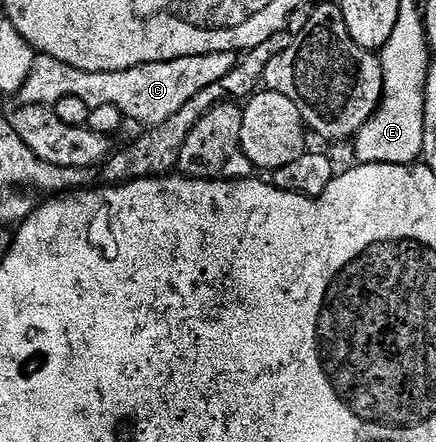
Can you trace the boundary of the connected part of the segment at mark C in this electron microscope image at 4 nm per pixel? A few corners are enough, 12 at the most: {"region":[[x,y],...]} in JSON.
{"region":[[233,52],[114,73],[37,54],[19,98],[78,97],[153,125],[234,69]]}

